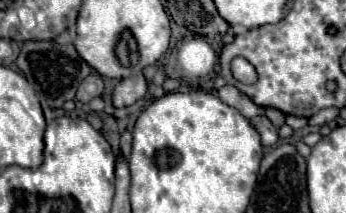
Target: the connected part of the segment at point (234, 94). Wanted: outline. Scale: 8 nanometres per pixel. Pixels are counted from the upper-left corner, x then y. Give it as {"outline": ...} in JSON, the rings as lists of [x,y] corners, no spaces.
{"outline":[[[229,84],[223,86],[223,88],[219,88],[219,90],[217,90],[217,96],[219,96],[221,100],[225,100],[225,104],[237,108],[245,118],[253,118],[253,116],[265,112],[261,106],[253,104],[253,100],[249,100],[249,96],[245,96],[243,92],[239,92],[237,88],[233,88],[233,86],[229,86]]]}

